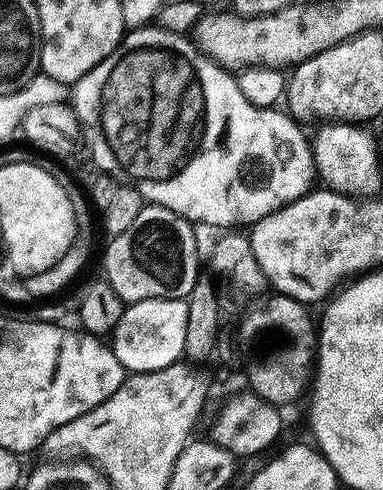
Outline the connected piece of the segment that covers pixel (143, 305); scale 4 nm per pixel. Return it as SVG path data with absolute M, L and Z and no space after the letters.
M153 298L132 302L122 311L118 327L112 335L112 349L123 371L147 374L173 366L183 357L187 328L188 304L185 298Z

